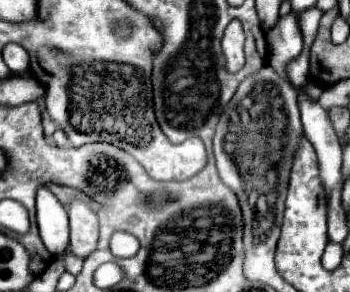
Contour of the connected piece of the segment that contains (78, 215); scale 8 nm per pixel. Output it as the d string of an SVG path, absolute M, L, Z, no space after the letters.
M75 199L69 203L69 219L71 219L71 253L85 259L97 245L97 233L99 233L99 221L97 213L83 203L81 199Z

